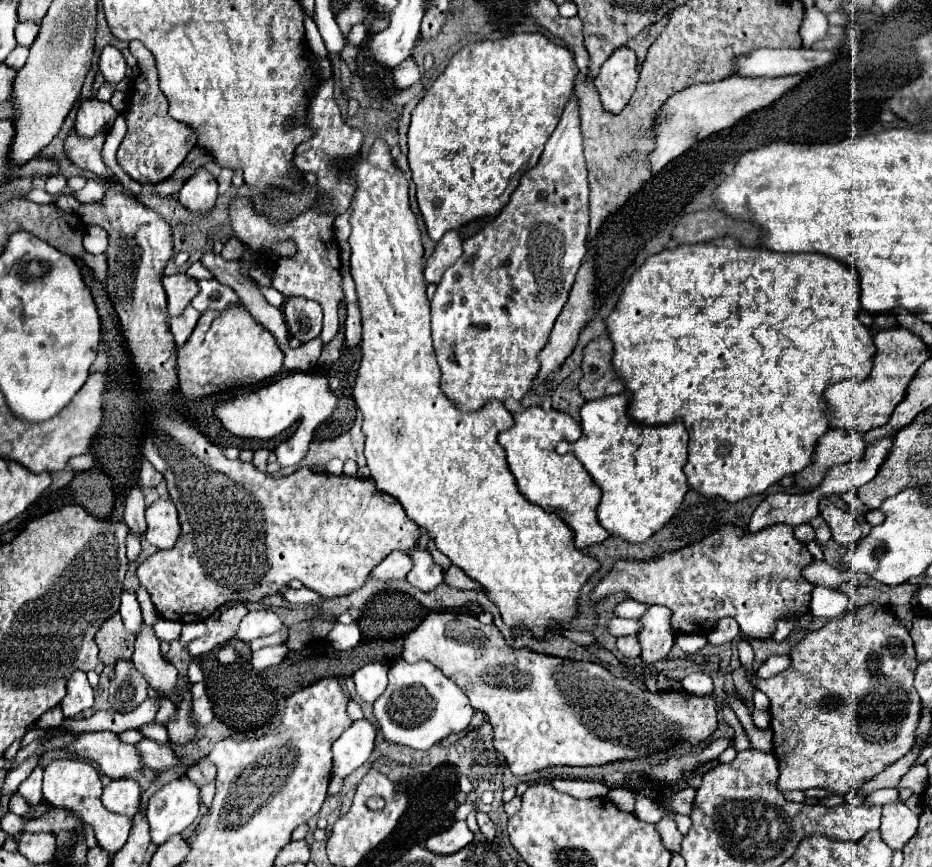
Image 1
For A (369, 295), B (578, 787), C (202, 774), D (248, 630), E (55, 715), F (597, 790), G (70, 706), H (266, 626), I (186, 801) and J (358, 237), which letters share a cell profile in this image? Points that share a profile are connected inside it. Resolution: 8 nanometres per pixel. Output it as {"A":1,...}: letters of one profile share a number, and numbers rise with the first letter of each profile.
{"A":1,"B":2,"C":3,"D":4,"E":5,"F":2,"G":6,"H":4,"I":7,"J":1}

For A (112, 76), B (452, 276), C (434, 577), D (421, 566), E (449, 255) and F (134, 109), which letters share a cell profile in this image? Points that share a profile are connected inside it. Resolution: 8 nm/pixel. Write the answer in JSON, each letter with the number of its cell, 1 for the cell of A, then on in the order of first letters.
{"A":1,"B":2,"C":3,"D":3,"E":4,"F":5}

